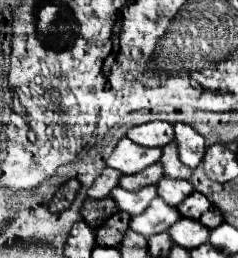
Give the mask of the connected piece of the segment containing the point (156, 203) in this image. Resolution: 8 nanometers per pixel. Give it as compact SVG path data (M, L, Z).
M160 196L154 198L150 202L150 206L146 208L144 214L140 216L134 216L130 220L130 228L138 234L144 234L146 238L154 236L154 234L160 234L160 232L166 232L174 222L178 222L182 218L182 214L178 212L176 206L170 206L166 204Z

